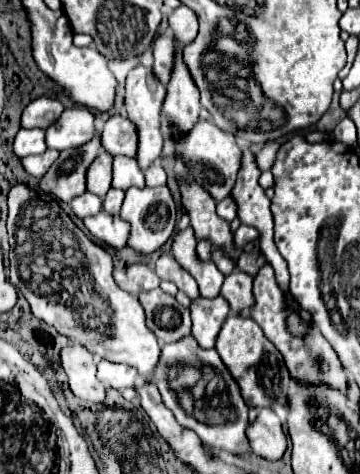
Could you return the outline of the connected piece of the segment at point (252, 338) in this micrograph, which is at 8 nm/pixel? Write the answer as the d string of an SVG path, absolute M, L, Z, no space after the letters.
M241 315L229 317L217 337L215 349L221 355L225 367L233 375L233 379L237 381L241 395L249 407L257 407L257 409L263 409L263 407L285 409L287 407L289 383L291 383L287 367L283 363L281 353L263 335L259 325L255 325L255 321L251 321L251 317L241 317Z

